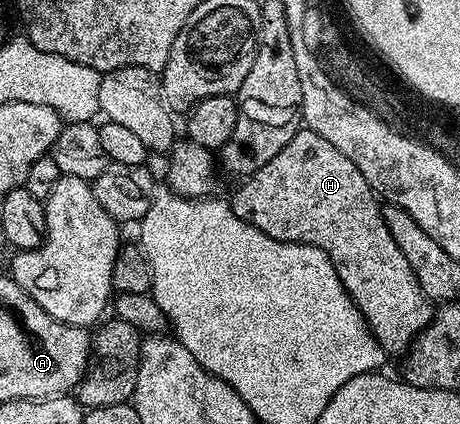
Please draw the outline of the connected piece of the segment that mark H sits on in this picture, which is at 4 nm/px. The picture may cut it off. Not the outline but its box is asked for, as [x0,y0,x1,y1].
[231,128,435,355]

